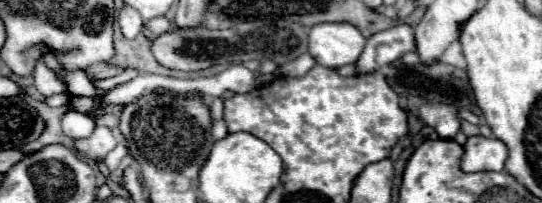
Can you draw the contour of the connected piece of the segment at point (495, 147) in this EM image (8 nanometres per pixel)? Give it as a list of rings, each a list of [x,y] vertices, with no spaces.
[[[482,135],[468,137],[464,145],[462,171],[478,173],[478,171],[504,171],[504,161],[508,157],[508,149],[498,139],[486,139]]]

